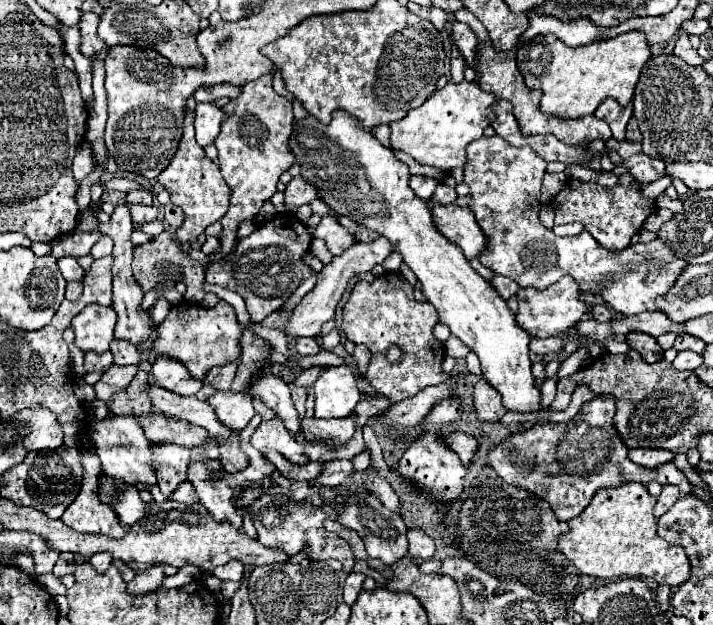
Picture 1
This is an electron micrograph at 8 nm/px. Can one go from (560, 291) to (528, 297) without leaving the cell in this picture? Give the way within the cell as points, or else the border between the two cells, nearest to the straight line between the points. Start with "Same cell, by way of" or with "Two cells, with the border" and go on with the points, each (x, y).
Same cell, by way of (544, 297)

